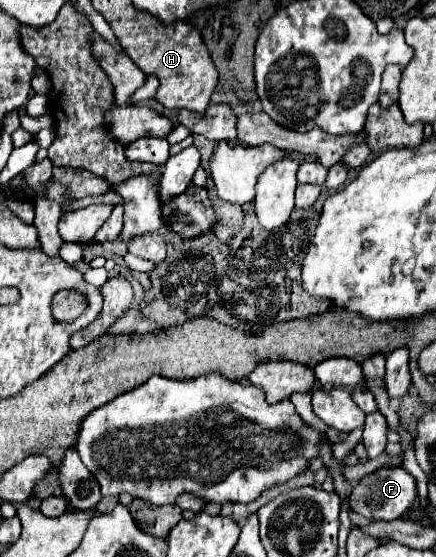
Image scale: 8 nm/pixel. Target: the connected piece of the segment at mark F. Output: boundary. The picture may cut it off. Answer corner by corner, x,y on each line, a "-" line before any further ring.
381,468
353,486
351,492
351,510
361,514
367,520
397,520
403,512
407,512
417,500
417,480
403,468

